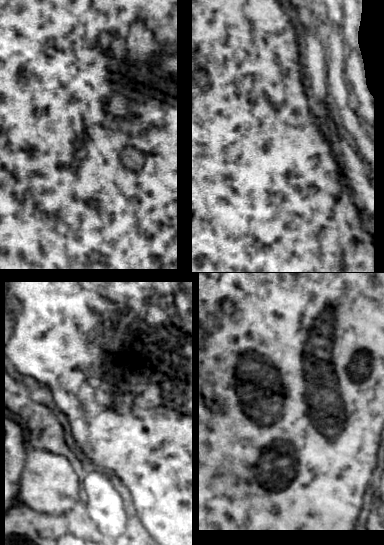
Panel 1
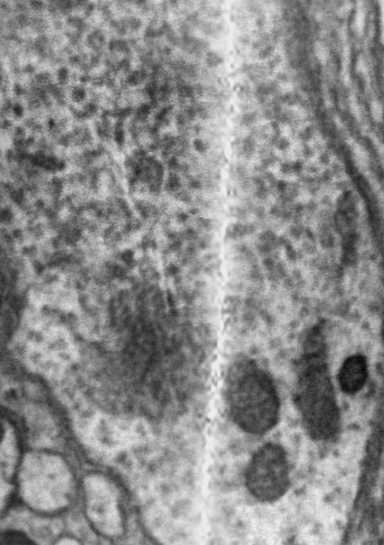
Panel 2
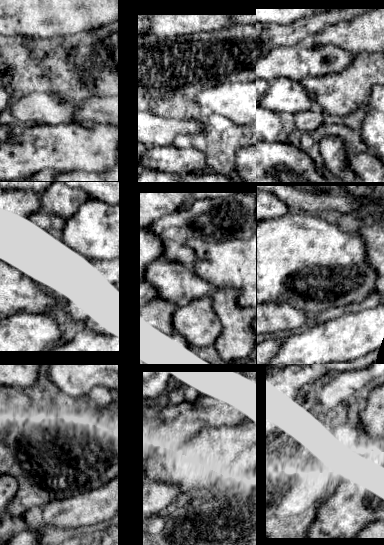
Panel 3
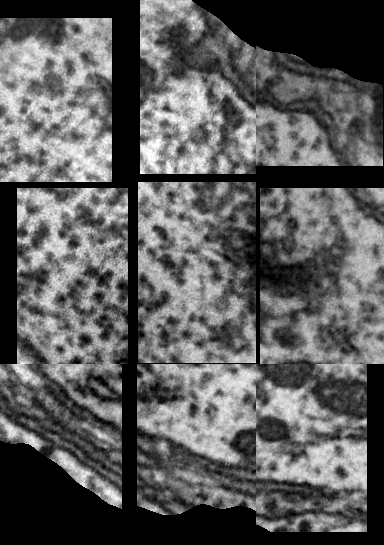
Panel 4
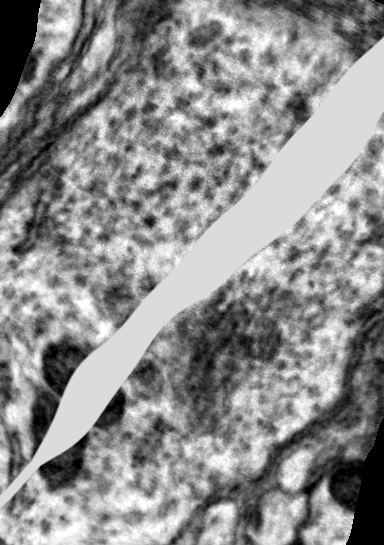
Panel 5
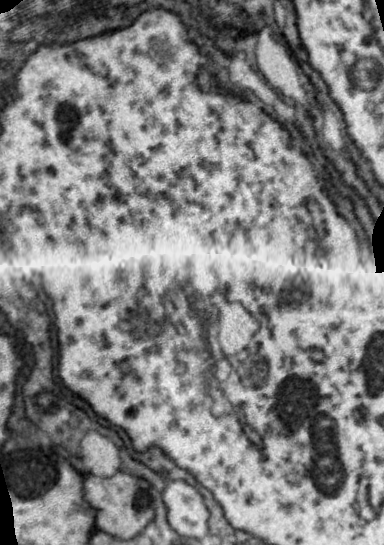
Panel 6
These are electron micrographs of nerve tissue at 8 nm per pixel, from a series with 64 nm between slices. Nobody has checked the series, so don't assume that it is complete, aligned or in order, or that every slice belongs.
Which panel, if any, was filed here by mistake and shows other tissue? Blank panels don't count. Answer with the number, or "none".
3

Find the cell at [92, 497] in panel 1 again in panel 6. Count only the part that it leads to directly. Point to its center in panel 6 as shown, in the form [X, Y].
[188, 512]

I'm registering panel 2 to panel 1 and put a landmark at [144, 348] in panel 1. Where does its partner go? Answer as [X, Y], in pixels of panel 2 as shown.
[139, 347]

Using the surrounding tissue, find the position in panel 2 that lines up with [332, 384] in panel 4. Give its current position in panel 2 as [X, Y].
[258, 455]

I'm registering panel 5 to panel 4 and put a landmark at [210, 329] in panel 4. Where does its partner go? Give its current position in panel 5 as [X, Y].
[119, 270]

